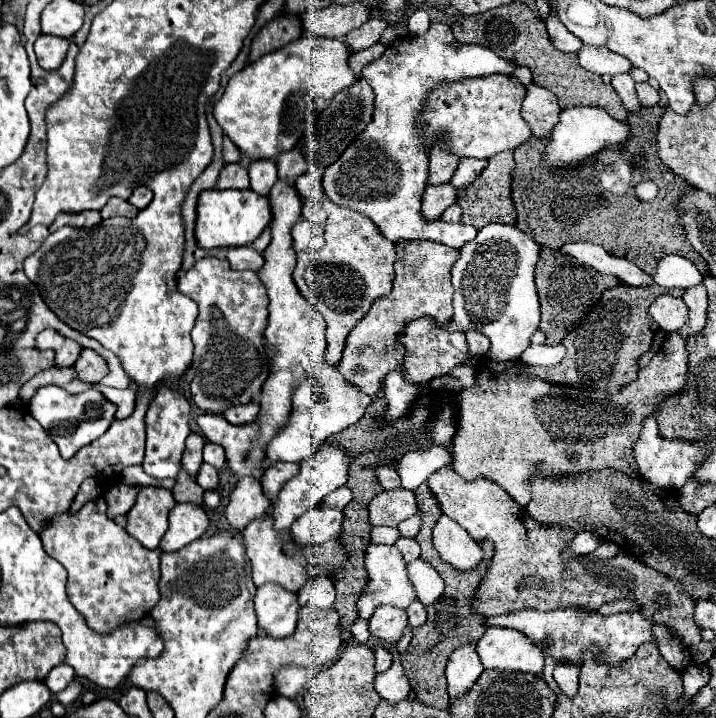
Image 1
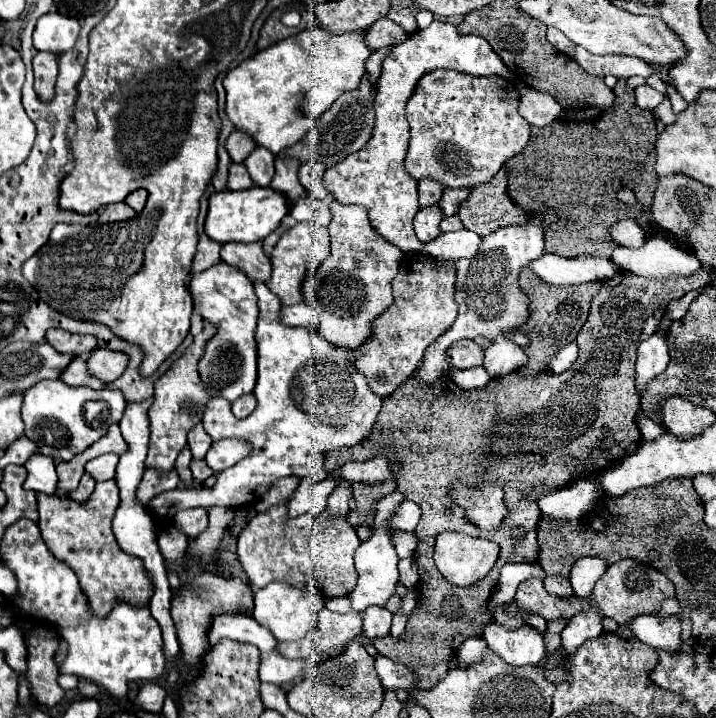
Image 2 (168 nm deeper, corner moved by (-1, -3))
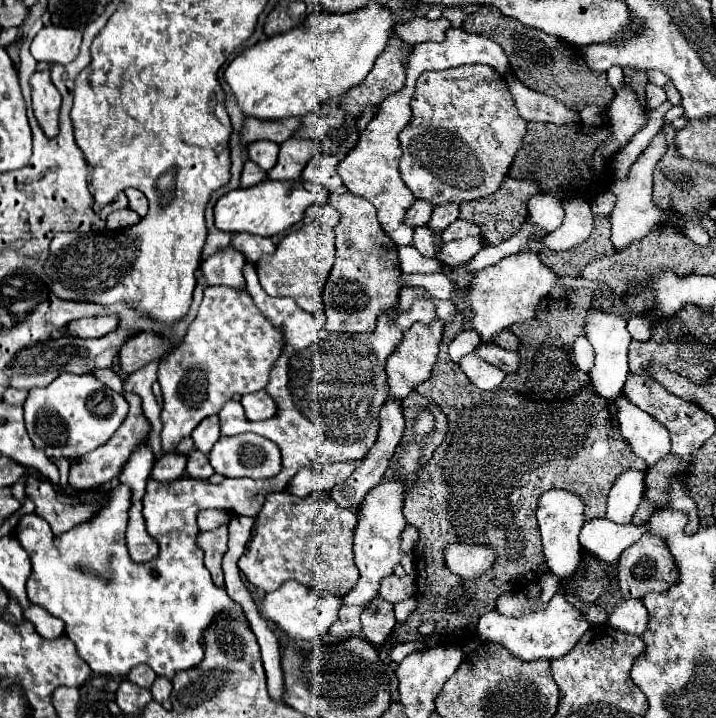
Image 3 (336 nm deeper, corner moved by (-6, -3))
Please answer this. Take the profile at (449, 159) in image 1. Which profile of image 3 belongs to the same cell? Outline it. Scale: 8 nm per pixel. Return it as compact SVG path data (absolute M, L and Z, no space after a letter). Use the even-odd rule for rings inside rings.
M416 199L414 205L408 209L406 213L406 221L412 225L412 227L418 227L418 225L426 225L430 221L430 215L432 215L432 209L434 205L426 203L424 199Z

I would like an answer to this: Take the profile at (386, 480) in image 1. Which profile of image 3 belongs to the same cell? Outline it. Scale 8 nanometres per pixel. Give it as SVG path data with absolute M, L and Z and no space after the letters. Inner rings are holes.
M330 463L320 467L304 467L298 475L292 477L288 491L306 497L306 495L322 495L326 489L332 489L336 483L348 479L354 473L354 463Z

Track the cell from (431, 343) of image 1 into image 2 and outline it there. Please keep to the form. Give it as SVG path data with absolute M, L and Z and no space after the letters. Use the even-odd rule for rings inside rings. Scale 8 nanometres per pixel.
M461 339L457 343L453 343L449 349L447 349L447 357L449 357L449 363L457 369L469 369L469 367L477 367L477 365L483 365L483 349L471 341L471 339Z

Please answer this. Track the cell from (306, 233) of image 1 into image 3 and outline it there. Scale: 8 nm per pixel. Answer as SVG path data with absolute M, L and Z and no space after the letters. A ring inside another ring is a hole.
M308 223L288 233L276 247L274 255L264 255L256 263L256 271L264 291L272 297L292 297L300 309L316 313L322 307L322 289L335 262L334 231L324 223Z

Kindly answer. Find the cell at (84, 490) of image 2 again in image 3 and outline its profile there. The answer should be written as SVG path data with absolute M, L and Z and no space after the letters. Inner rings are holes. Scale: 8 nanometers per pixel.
M124 393L128 405L130 405L130 411L128 411L128 417L124 419L122 427L118 427L114 439L110 439L110 443L104 443L102 447L98 447L98 451L92 451L90 455L82 455L80 457L80 463L70 467L70 477L68 477L68 489L72 491L94 491L98 487L102 487L104 483L116 479L118 471L122 469L122 465L126 463L128 455L134 451L134 447L138 447L146 437L148 437L148 431L150 431L150 425L146 421L146 417L142 415L142 409L140 409L140 397L134 395L134 393Z

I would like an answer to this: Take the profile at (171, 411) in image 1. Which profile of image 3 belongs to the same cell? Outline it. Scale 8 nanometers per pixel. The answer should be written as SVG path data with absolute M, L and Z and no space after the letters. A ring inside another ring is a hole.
M206 287L196 319L184 343L158 367L162 387L162 453L176 451L178 443L210 415L216 415L234 393L246 395L266 387L268 373L282 351L282 331L268 323L246 291Z

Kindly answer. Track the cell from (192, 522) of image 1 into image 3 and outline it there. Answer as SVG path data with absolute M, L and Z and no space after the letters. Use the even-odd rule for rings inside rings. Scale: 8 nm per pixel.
M204 509L198 513L198 527L200 531L212 531L230 521L230 513L220 509Z

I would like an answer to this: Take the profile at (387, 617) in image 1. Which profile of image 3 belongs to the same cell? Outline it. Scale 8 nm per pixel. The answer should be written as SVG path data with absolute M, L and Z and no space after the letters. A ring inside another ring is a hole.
M376 597L372 603L368 603L364 607L360 619L362 619L362 631L364 631L366 639L372 645L380 647L388 639L392 627L396 625L394 605L384 601L382 597Z

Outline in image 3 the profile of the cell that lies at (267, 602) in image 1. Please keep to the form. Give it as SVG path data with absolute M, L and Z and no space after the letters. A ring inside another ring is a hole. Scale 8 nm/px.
M286 581L276 591L266 593L266 597L262 601L262 617L276 623L292 639L312 639L312 637L320 637L328 631L328 627L338 617L340 605L342 605L340 597L334 597L326 591L316 593L298 581Z

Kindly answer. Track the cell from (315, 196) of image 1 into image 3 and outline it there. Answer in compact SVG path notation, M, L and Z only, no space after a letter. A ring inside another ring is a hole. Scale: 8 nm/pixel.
M316 155L308 161L302 177L310 183L324 185L328 191L334 191L334 187L342 185L340 175L336 173L336 165L338 159L334 155Z

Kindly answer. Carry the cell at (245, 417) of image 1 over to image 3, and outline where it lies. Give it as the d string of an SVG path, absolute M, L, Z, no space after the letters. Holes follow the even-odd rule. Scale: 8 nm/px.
M266 391L242 395L240 403L250 421L262 421L276 415L276 403L270 399L270 395L266 395Z

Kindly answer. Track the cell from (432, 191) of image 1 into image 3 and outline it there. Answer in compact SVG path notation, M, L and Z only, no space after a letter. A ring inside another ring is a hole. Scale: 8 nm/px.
M414 227L414 247L424 257L434 257L436 255L434 231L430 231L430 227Z

